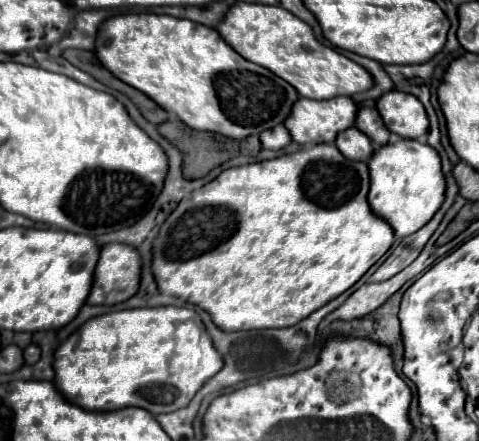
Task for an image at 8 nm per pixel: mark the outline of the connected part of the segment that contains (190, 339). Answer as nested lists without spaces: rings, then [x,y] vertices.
[[[145,307],[123,309],[91,317],[77,331],[73,331],[53,355],[53,383],[69,401],[87,411],[113,411],[123,407],[141,407],[153,415],[171,413],[185,407],[203,383],[221,369],[221,355],[213,349],[201,317],[185,307]]]

